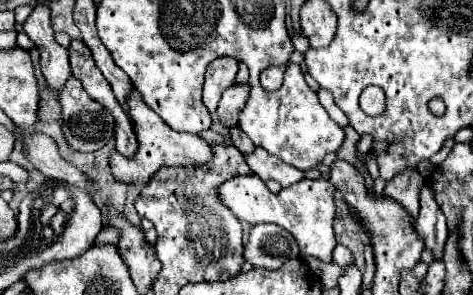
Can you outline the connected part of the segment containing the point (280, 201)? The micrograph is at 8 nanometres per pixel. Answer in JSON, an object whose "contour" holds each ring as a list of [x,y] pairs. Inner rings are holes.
{"contour":[[[234,176],[218,186],[218,198],[224,206],[228,206],[234,216],[240,222],[248,224],[260,224],[260,222],[272,222],[288,230],[300,248],[300,254],[314,256],[322,262],[332,262],[332,250],[336,246],[334,238],[334,184],[328,180],[308,180],[302,178],[300,182],[282,188],[278,194],[272,194],[266,184],[254,176]]]}

